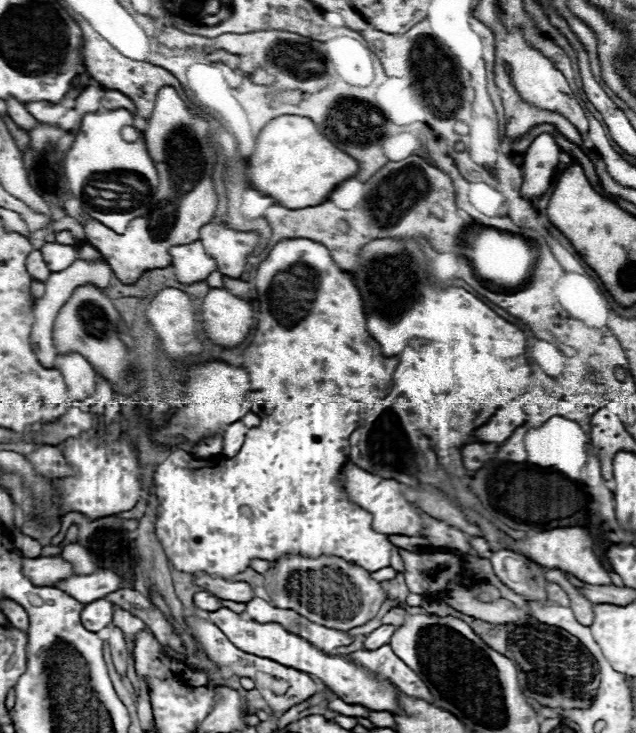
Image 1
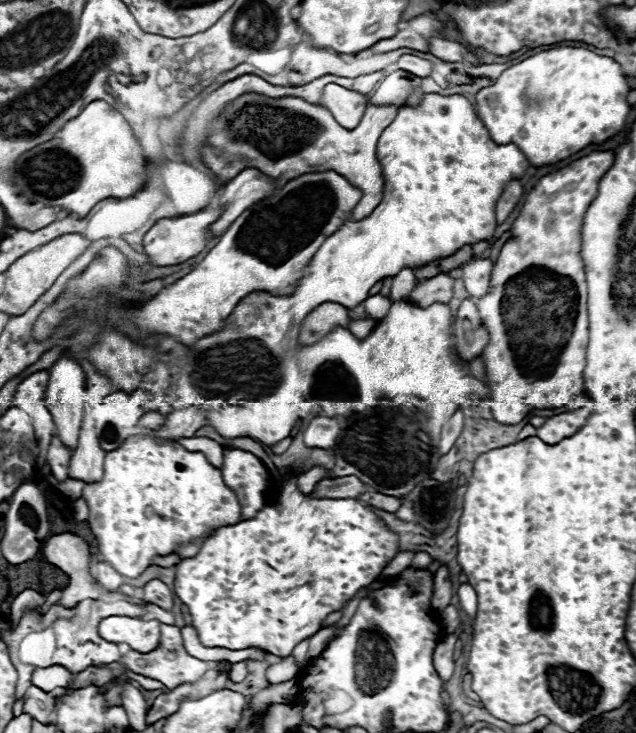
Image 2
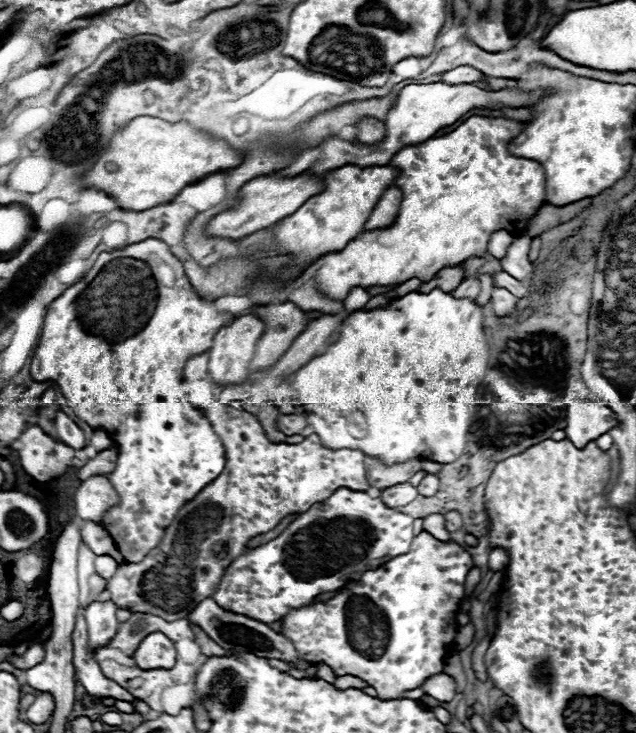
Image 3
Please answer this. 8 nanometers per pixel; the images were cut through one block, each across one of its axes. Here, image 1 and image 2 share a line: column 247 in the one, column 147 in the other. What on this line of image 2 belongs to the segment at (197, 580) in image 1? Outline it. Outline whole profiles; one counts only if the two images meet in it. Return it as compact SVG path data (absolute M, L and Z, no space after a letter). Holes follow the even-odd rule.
M150 580L142 590L144 590L144 598L142 600L148 600L150 604L156 604L156 606L160 606L164 610L170 610L174 606L172 592L164 582Z

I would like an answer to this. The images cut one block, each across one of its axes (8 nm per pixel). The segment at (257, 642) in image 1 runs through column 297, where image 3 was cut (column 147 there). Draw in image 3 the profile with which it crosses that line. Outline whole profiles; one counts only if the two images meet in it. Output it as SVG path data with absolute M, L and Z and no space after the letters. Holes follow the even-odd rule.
M162 632L148 634L132 654L140 668L172 668L176 664L174 642Z

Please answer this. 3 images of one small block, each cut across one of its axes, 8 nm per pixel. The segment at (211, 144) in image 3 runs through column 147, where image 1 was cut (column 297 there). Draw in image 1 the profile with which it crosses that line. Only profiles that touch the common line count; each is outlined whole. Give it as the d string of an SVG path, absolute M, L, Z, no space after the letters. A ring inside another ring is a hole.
M302 116L270 120L258 134L254 152L248 158L248 180L252 188L290 210L322 204L340 182L352 178L356 172L356 160L334 148L334 144L318 132L316 124Z

